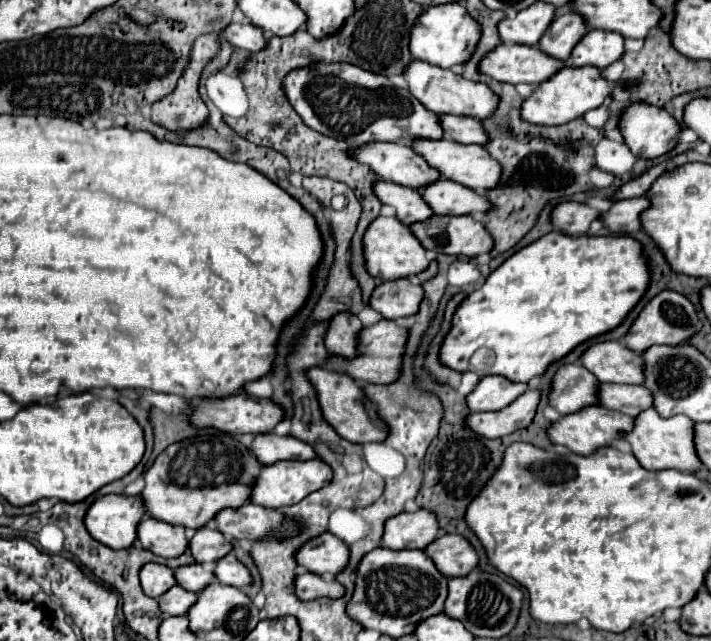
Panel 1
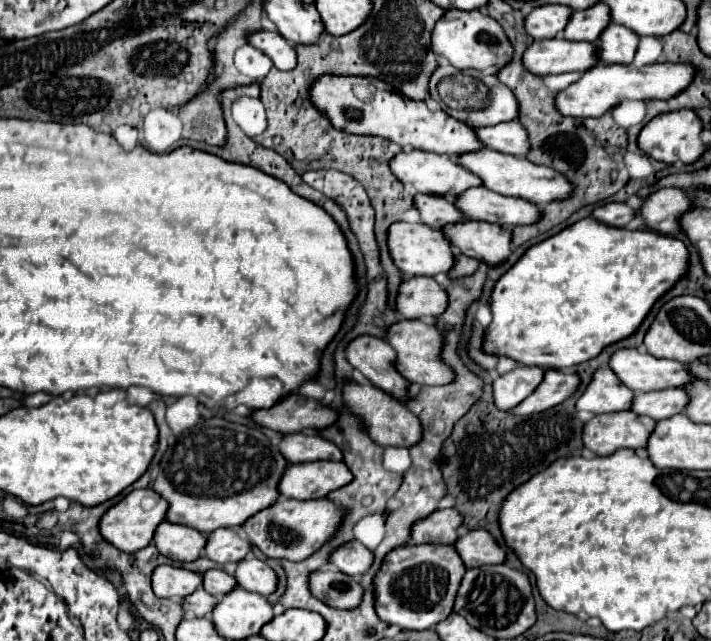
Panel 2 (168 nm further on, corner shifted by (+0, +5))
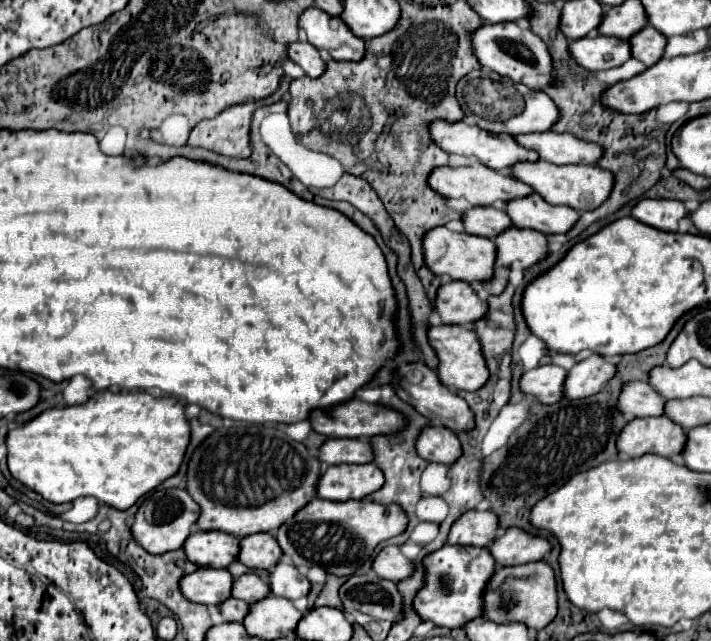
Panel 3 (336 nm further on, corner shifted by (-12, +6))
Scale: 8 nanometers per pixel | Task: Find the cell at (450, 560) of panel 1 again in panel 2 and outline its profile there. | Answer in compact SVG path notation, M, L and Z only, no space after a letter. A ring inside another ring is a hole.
M484 529L470 531L468 535L460 537L454 543L454 547L460 553L460 557L462 557L466 567L498 565L498 563L504 563L504 559L506 559L506 551Z

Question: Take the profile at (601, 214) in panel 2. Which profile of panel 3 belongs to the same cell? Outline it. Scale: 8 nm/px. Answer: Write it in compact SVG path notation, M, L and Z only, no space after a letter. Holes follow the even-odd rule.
M640 200L632 212L630 212L638 222L648 224L658 230L668 230L676 232L678 230L678 220L688 214L684 204L680 200Z

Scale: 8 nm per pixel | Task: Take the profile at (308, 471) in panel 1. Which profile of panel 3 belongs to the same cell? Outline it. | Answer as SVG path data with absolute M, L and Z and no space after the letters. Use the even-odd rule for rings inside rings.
M374 464L328 466L316 484L316 496L324 500L362 500L384 484L384 474Z

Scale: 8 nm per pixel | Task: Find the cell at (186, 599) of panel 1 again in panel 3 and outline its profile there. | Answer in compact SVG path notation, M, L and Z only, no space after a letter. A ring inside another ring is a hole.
M236 598L224 600L224 604L218 604L218 608L226 622L242 622L242 618L248 612L248 604L242 600L236 600Z

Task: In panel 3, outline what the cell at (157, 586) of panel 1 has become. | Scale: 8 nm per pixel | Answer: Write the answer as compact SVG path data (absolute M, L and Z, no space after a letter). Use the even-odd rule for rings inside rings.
M200 568L180 578L180 592L190 600L206 606L216 606L230 596L232 576L228 570Z

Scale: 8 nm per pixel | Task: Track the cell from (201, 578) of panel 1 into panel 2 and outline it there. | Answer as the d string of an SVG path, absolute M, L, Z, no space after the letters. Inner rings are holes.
M212 569L212 571L204 573L204 589L208 593L212 593L214 597L224 597L232 589L236 589L236 585L238 585L236 577L228 575L222 569Z

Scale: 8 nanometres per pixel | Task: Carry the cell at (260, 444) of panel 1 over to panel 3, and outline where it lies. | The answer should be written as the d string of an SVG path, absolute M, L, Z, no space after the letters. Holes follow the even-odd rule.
M328 438L320 446L322 464L366 464L372 462L372 450L366 438Z

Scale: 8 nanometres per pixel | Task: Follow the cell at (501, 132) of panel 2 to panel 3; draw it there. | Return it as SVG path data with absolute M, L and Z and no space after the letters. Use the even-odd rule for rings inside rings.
M532 132L532 134L520 134L514 136L514 140L528 148L538 152L540 160L552 162L552 164L580 164L586 160L586 164L596 164L602 150L596 144L584 142L574 138L572 134L558 134L558 132Z

